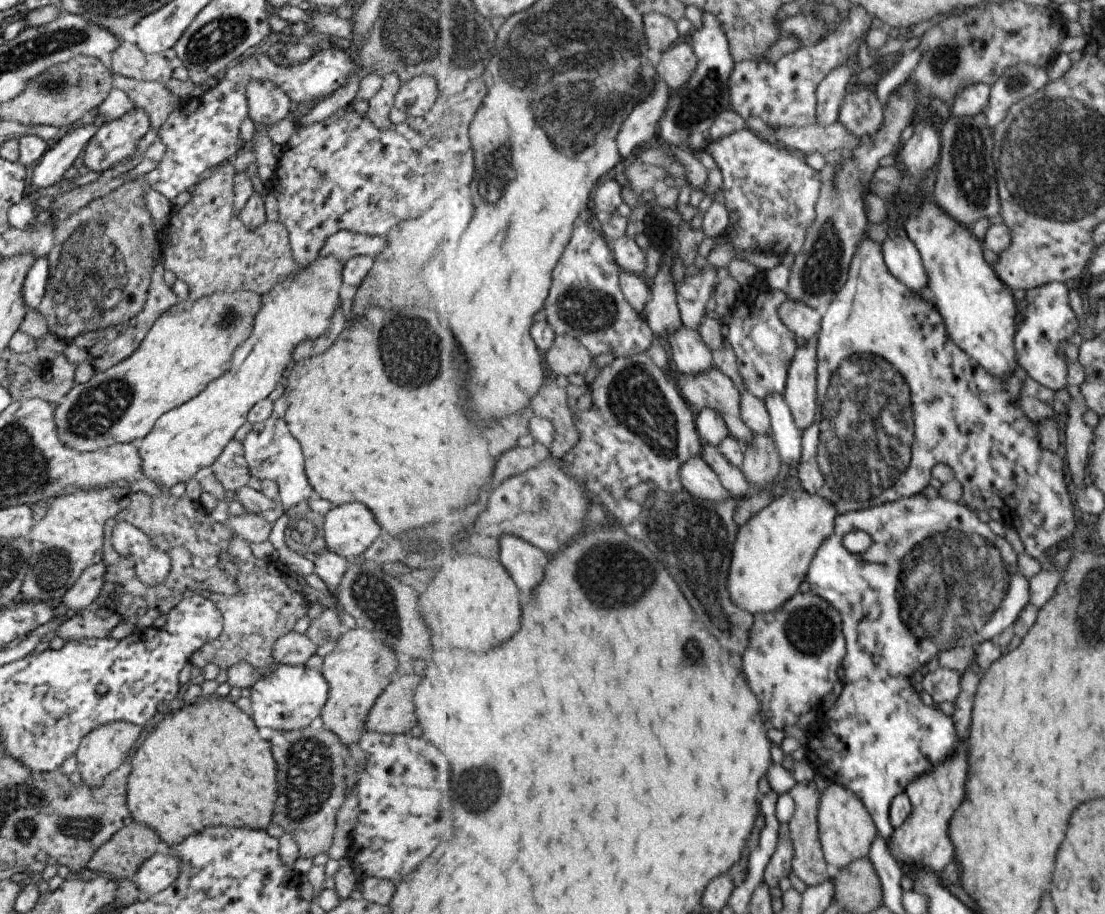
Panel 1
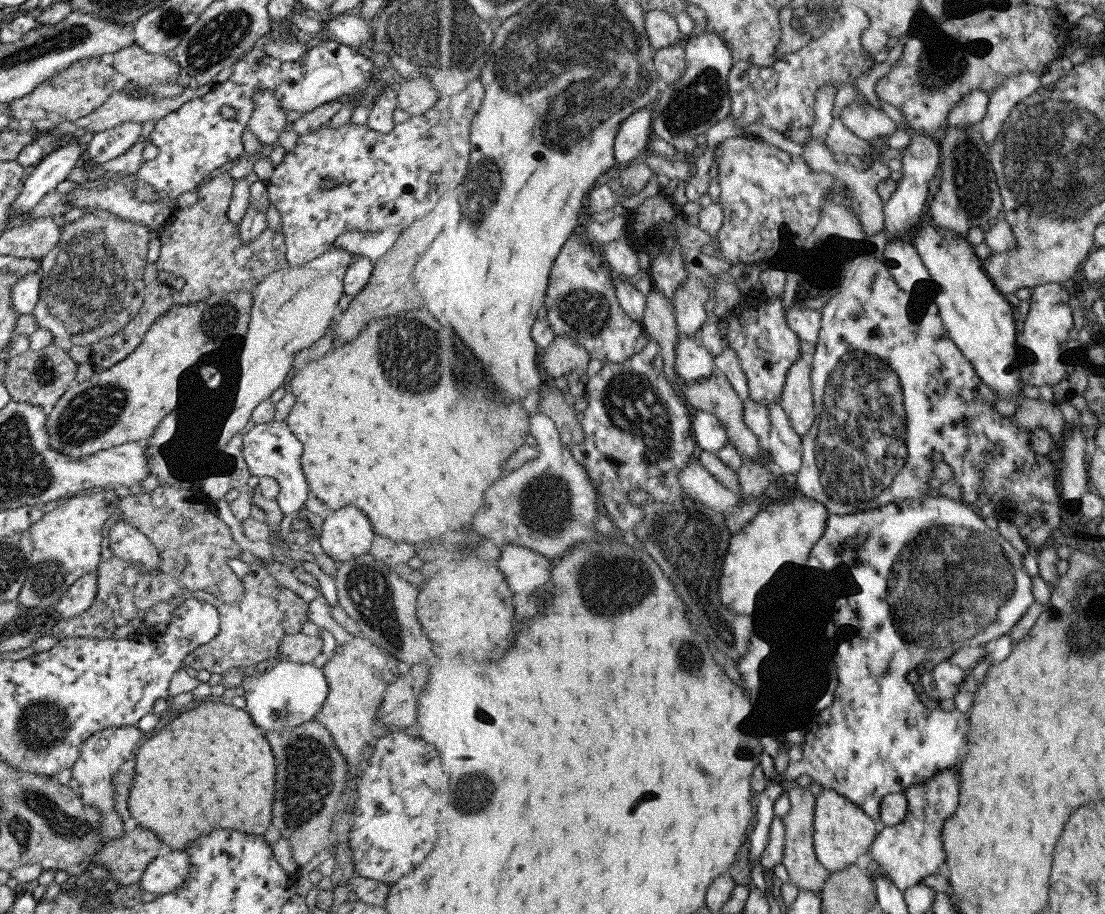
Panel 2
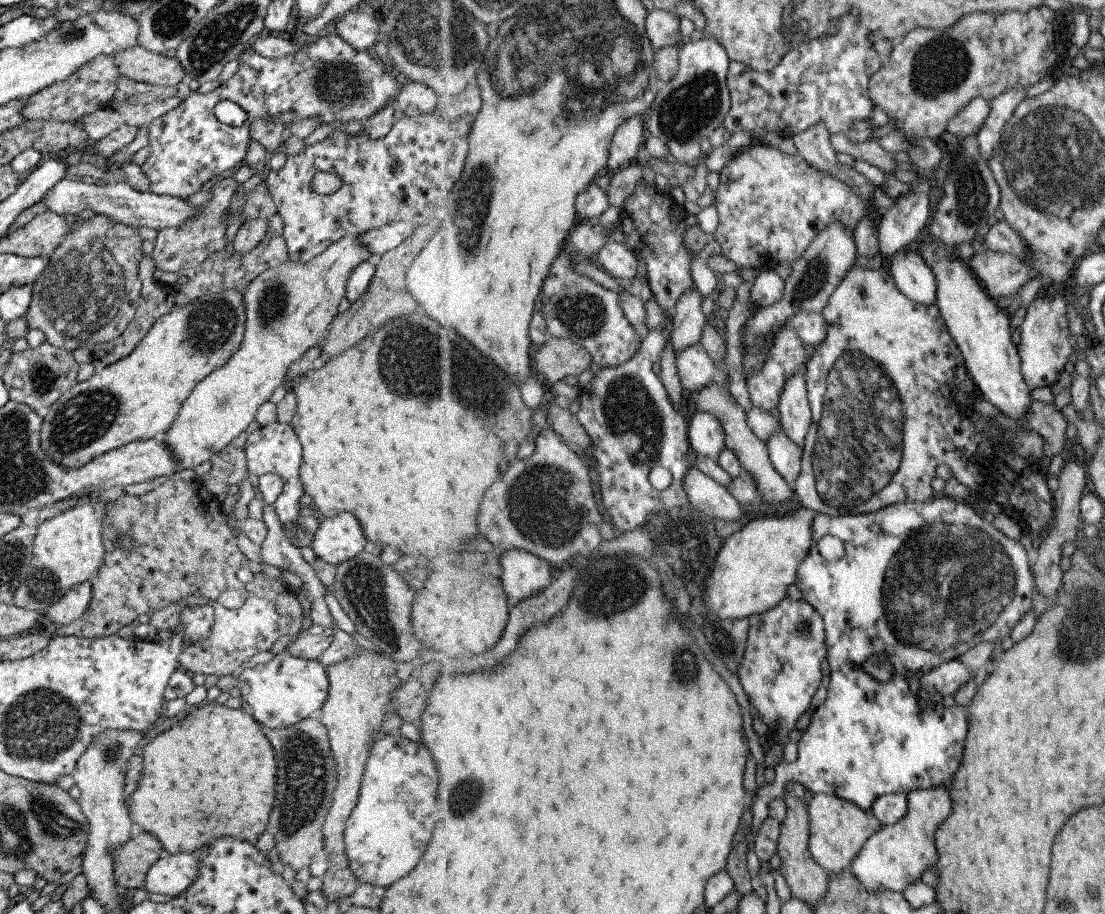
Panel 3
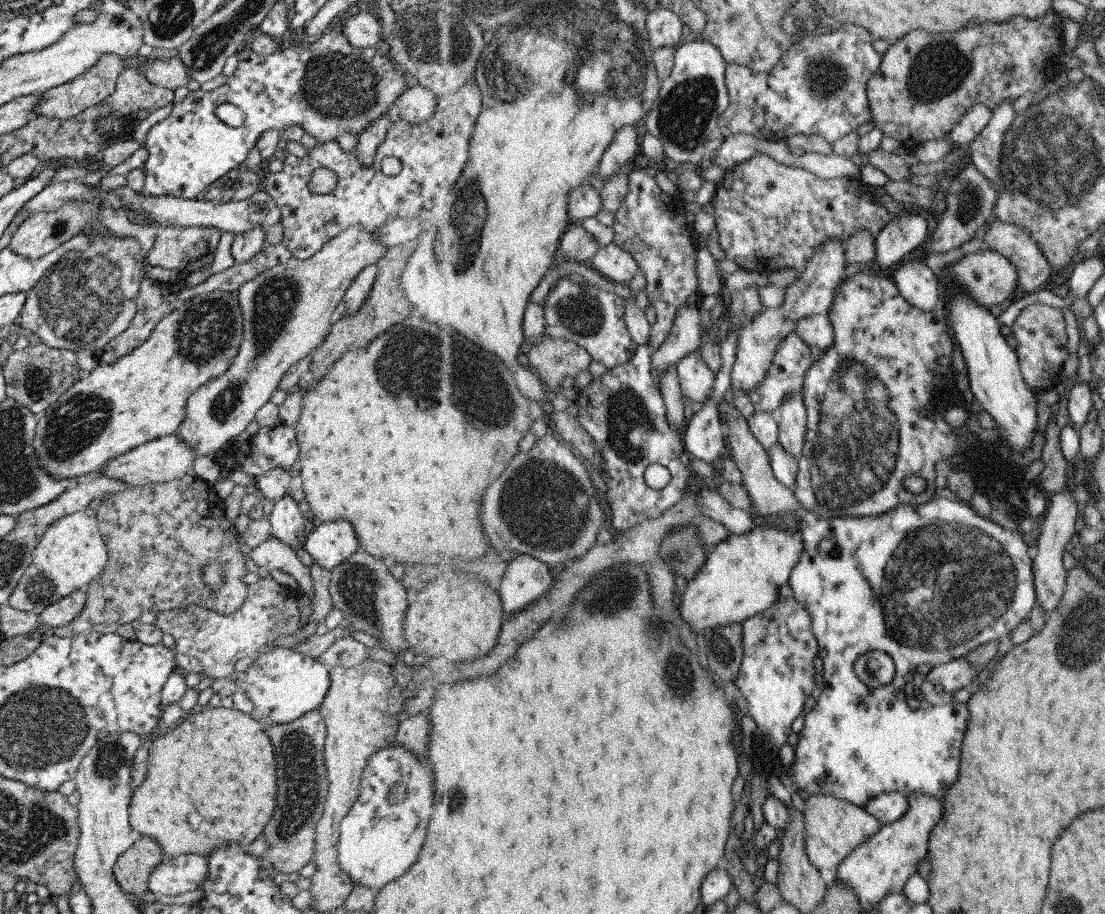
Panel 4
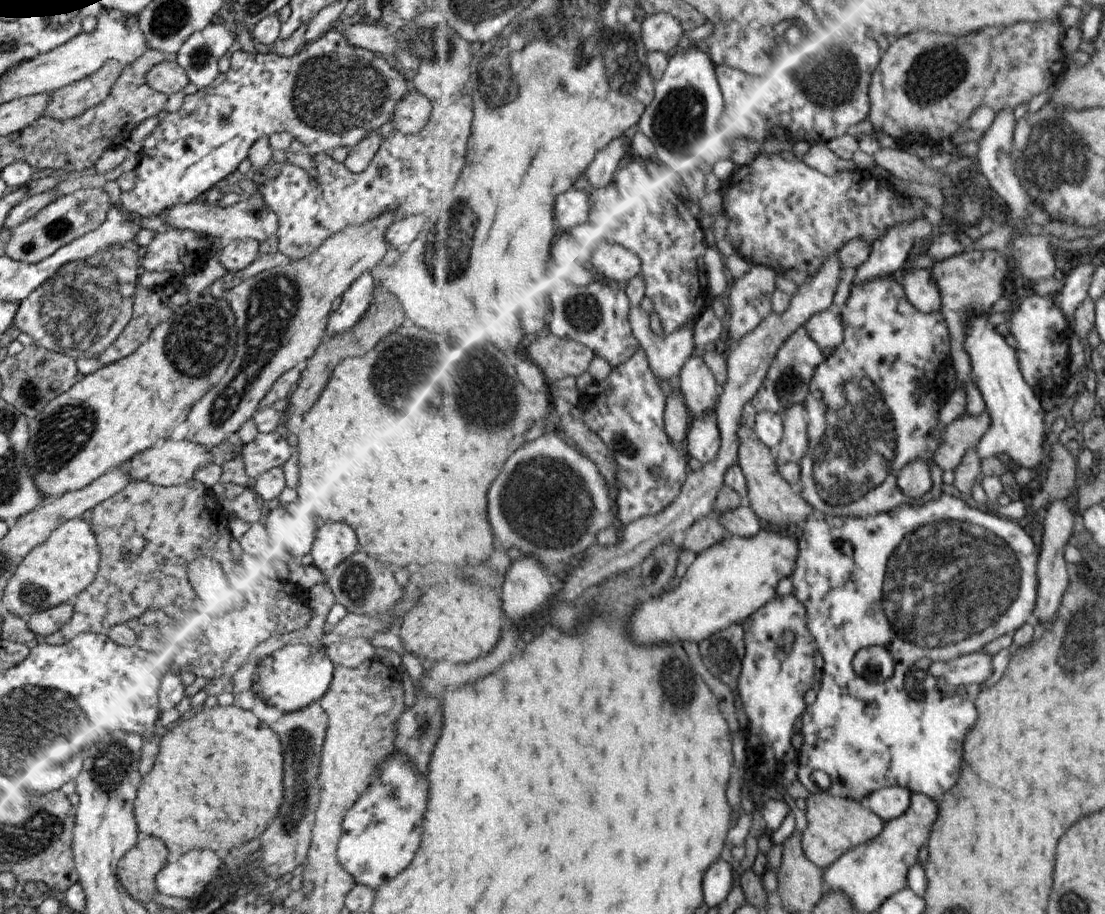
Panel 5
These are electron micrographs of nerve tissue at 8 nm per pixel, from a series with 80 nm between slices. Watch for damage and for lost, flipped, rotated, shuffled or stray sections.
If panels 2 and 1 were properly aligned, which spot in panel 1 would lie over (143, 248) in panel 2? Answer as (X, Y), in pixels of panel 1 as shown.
(143, 248)

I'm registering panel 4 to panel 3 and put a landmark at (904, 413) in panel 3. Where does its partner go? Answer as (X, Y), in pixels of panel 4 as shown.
(904, 413)

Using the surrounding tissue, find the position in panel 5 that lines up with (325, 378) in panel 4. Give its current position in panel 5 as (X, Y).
(321, 382)

